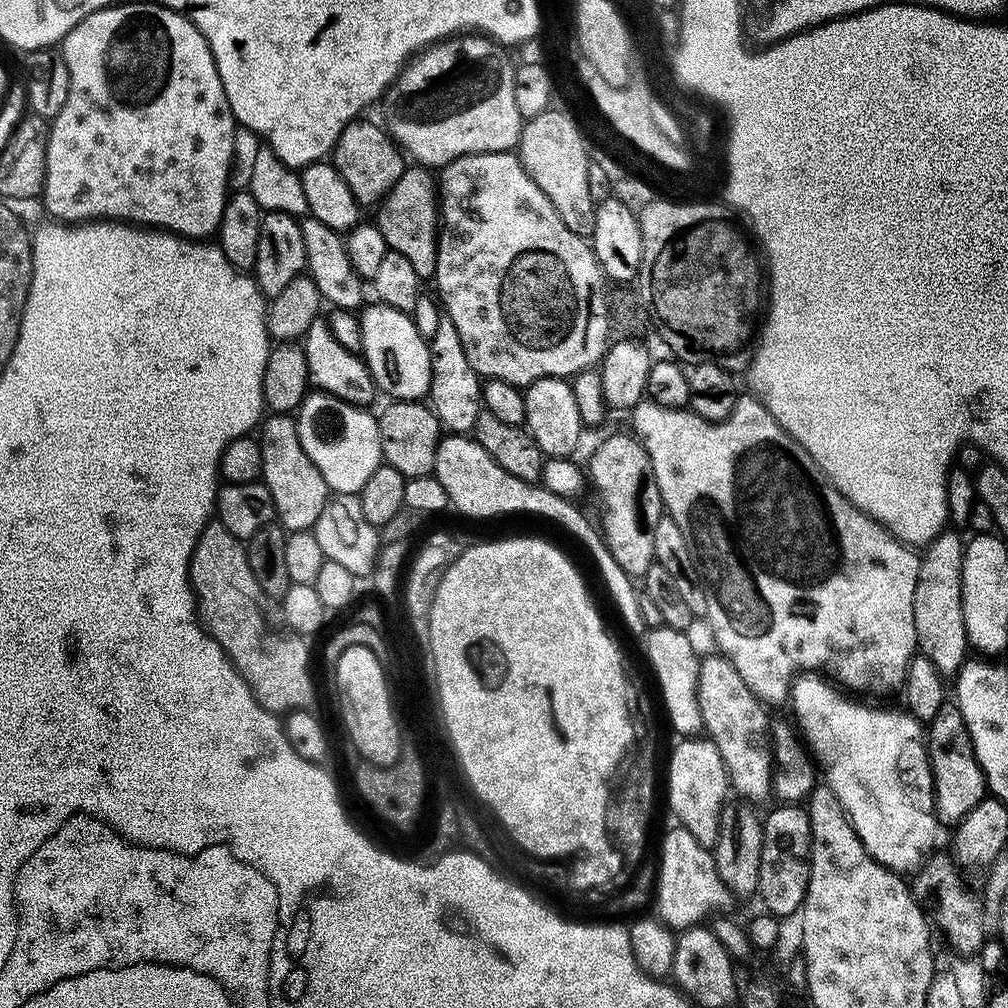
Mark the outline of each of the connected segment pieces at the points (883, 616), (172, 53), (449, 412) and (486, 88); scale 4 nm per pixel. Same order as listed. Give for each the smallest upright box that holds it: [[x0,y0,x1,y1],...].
[[630,394,921,706],[42,2,238,238],[427,315,482,433],[382,34,524,170]]

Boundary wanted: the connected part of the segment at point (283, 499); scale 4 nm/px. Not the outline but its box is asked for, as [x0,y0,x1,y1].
[258,414,330,533]

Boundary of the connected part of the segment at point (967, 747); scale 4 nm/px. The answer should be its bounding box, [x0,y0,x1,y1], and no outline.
[926,702,985,826]

